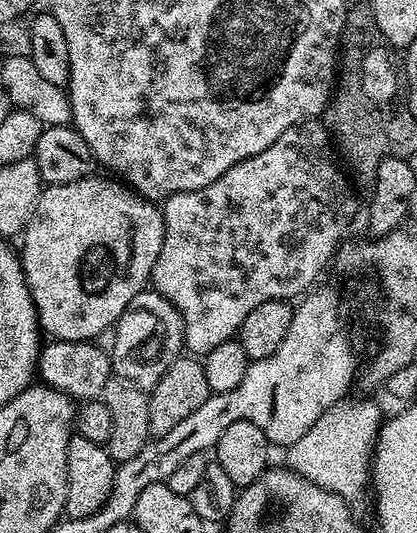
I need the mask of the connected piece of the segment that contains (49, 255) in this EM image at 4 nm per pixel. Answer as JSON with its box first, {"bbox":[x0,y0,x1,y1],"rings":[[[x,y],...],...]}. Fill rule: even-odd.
{"bbox":[20,176,164,341],"rings":[[[98,176],[82,177],[78,181],[64,183],[63,185],[46,185],[42,194],[38,196],[37,203],[34,204],[30,221],[20,234],[22,270],[26,276],[32,303],[38,312],[41,332],[46,335],[51,333],[49,336],[56,341],[90,341],[91,339],[98,339],[96,337],[100,336],[106,328],[107,332],[117,322],[118,316],[130,306],[136,294],[147,288],[154,272],[154,264],[160,255],[160,247],[164,239],[164,227],[162,226],[162,214],[159,206],[153,201],[146,200],[145,197],[139,197],[133,189],[127,187],[121,180],[111,179],[109,176],[106,176],[107,178]]]}

